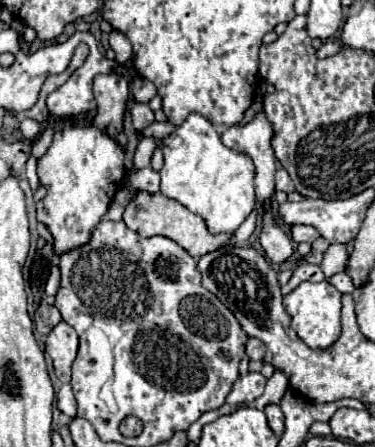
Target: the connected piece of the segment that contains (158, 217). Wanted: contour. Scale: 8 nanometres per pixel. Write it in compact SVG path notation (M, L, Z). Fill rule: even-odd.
M145 192L137 194L137 200L129 202L129 206L123 214L123 220L129 230L141 234L143 238L159 234L159 236L167 236L167 238L175 240L193 258L201 258L207 252L213 252L213 250L229 244L229 238L231 238L231 234L211 234L201 216L189 212L183 204L177 204L177 200L169 200L161 192L157 192L157 196L145 196Z

